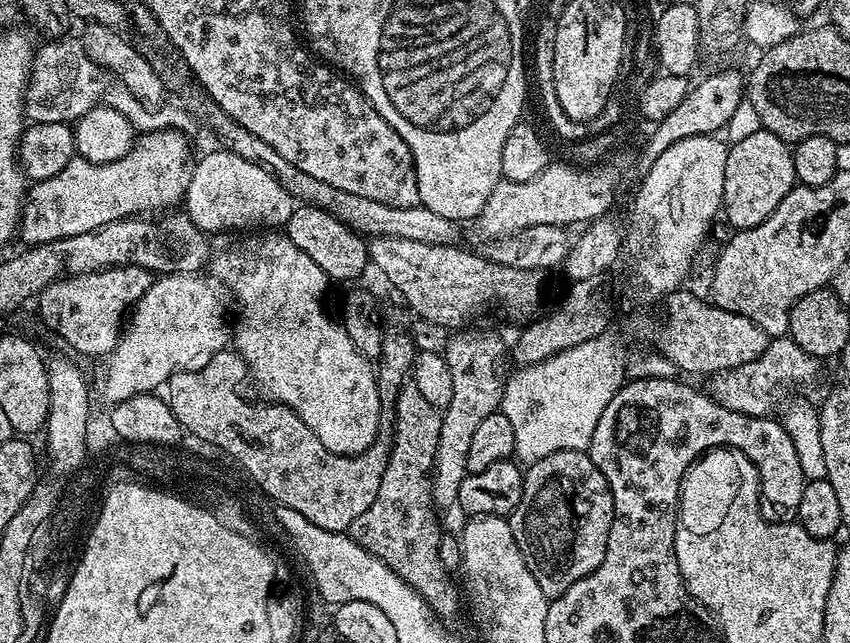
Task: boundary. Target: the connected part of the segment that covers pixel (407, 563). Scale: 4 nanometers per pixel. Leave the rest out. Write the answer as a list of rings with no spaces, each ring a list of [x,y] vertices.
[[[410,382],[401,384],[400,393],[396,395],[394,411],[396,421],[392,424],[392,432],[390,431],[388,461],[382,474],[382,484],[378,486],[378,498],[370,502],[370,510],[365,510],[363,514],[358,514],[358,518],[354,518],[354,522],[348,527],[347,535],[351,536],[354,542],[358,542],[358,546],[362,546],[367,552],[379,558],[390,570],[394,570],[398,578],[405,580],[426,601],[437,617],[445,618],[444,616],[450,615],[459,604],[462,604],[462,596],[458,588],[456,593],[456,588],[452,585],[453,577],[440,561],[442,531],[440,532],[439,526],[436,525],[436,516],[432,513],[434,508],[429,488],[443,415],[441,409],[430,406],[430,402],[422,398],[418,386]]]

